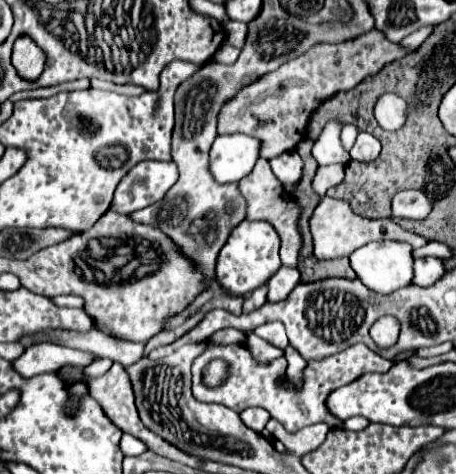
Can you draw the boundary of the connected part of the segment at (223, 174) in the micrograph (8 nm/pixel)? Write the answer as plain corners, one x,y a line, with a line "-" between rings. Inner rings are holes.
245,134
217,136
209,150
209,170
221,184
245,178
259,158
259,142

